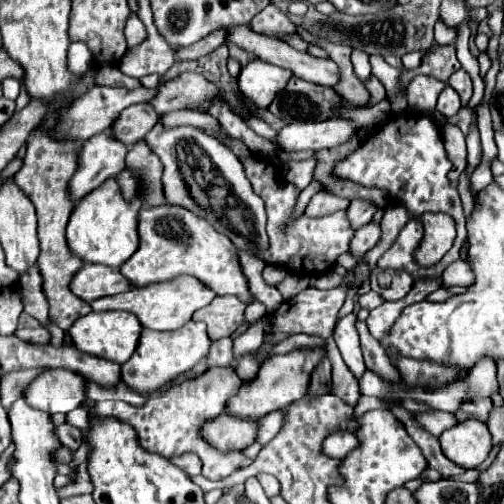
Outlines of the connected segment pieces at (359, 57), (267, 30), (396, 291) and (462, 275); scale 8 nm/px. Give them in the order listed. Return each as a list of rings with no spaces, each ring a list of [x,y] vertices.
[[[355,49],[351,53],[351,61],[353,61],[353,67],[355,67],[355,73],[361,81],[365,81],[369,75],[371,75],[371,63],[369,63],[369,55],[363,53],[361,49]]]
[[[267,5],[263,11],[259,11],[251,21],[251,29],[255,33],[261,33],[271,39],[279,39],[279,41],[285,41],[287,37],[295,35],[295,25],[275,5]]]
[[[375,267],[371,271],[369,281],[371,281],[371,289],[381,293],[385,301],[403,299],[413,287],[413,277],[409,273],[395,269],[381,269],[381,267]]]
[[[463,259],[449,265],[449,269],[445,269],[445,273],[443,273],[443,285],[449,285],[449,287],[468,287],[474,281],[475,276],[469,263]]]

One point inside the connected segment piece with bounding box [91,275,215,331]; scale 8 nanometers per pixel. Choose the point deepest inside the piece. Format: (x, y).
(162, 306)

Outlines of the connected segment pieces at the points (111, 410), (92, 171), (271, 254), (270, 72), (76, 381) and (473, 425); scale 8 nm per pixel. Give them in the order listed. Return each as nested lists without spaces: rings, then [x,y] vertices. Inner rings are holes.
[[[251,353],[249,357],[241,357],[241,365],[237,365],[237,373],[233,373],[229,367],[213,367],[195,379],[169,387],[169,391],[151,395],[143,407],[131,407],[129,403],[123,401],[97,401],[93,413],[97,417],[113,417],[117,421],[129,423],[135,429],[137,439],[141,441],[141,447],[145,451],[159,453],[167,459],[183,453],[197,453],[199,459],[203,461],[203,475],[207,479],[219,481],[231,475],[237,467],[247,467],[251,459],[247,459],[243,453],[223,453],[215,449],[201,437],[201,427],[205,421],[211,421],[221,413],[225,413],[227,401],[233,395],[237,395],[237,391],[241,389],[241,381],[243,383],[251,381],[257,375],[257,371],[259,371],[257,359]]]
[[[107,129],[87,139],[79,151],[79,167],[71,181],[71,197],[79,201],[109,177],[115,177],[125,169],[127,145],[113,137]]]
[[[249,155],[241,159],[247,179],[251,181],[255,193],[263,199],[267,213],[267,234],[269,247],[261,251],[261,261],[266,264],[279,265],[295,273],[297,269],[301,275],[313,275],[323,273],[331,267],[335,267],[337,257],[341,253],[349,251],[349,241],[353,239],[355,231],[349,223],[349,217],[345,211],[337,211],[323,217],[307,217],[305,213],[292,219],[293,209],[300,191],[289,181],[283,179],[281,169],[275,167],[269,161],[259,161],[255,155]]]
[[[255,57],[241,69],[237,83],[243,95],[253,99],[265,111],[269,103],[287,85],[289,79],[291,79],[289,71]]]
[[[47,369],[37,375],[25,397],[29,397],[29,405],[47,413],[69,413],[79,407],[87,399],[87,383],[89,377],[69,371],[69,369]]]
[[[481,421],[459,423],[439,437],[443,453],[463,469],[473,469],[483,463],[493,447],[491,433]]]

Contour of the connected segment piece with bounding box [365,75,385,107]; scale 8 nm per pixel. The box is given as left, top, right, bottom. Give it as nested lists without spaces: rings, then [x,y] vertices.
[[[371,75],[367,81],[365,81],[365,85],[371,85],[371,99],[369,99],[369,103],[365,105],[365,107],[373,107],[375,103],[379,103],[379,101],[383,101],[383,97],[385,97],[385,89],[383,89],[383,85]]]

